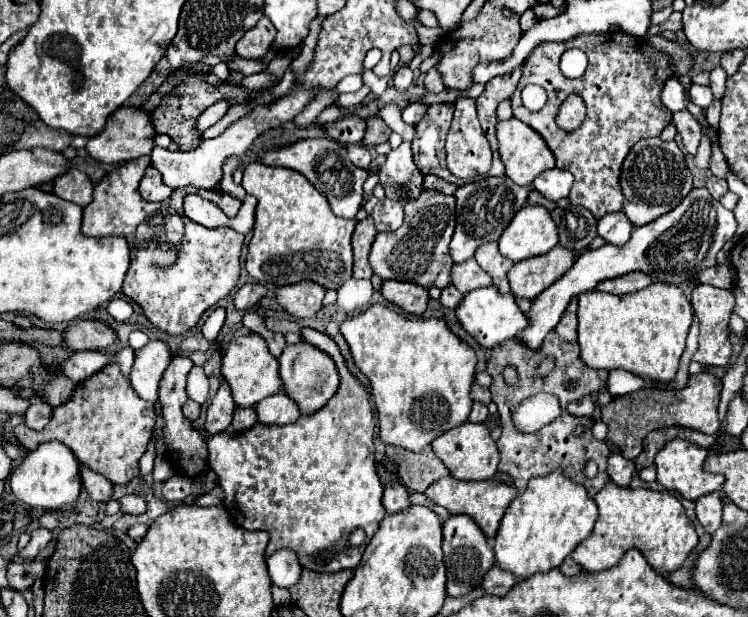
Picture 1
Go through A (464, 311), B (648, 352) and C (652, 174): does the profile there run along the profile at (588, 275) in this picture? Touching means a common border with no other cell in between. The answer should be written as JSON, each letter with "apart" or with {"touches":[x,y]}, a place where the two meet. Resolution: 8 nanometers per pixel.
{"A":{"touches":[526,328]},"B":{"touches":[667,282]},"C":{"touches":[667,211]}}

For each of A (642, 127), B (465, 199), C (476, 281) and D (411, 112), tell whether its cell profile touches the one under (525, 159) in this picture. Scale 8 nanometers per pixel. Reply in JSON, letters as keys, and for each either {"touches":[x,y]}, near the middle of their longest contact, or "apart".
{"A":{"touches":[540,135]},"B":{"touches":[516,182]},"C":"apart","D":"apart"}

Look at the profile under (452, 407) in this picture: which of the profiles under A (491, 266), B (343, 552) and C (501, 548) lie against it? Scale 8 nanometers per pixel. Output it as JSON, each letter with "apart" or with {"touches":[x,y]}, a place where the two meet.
{"A":"apart","B":{"touches":[372,405]},"C":"apart"}

